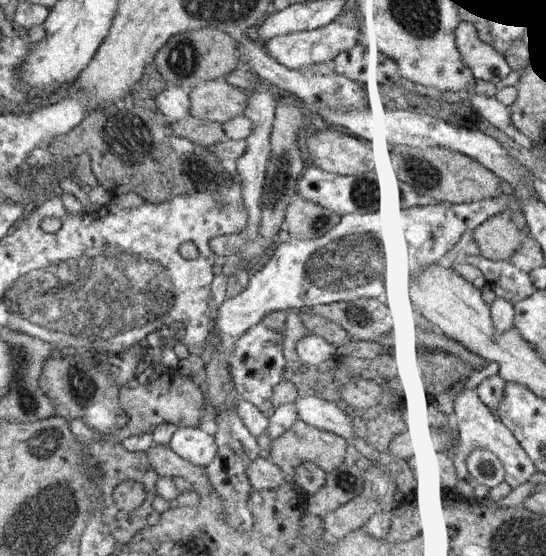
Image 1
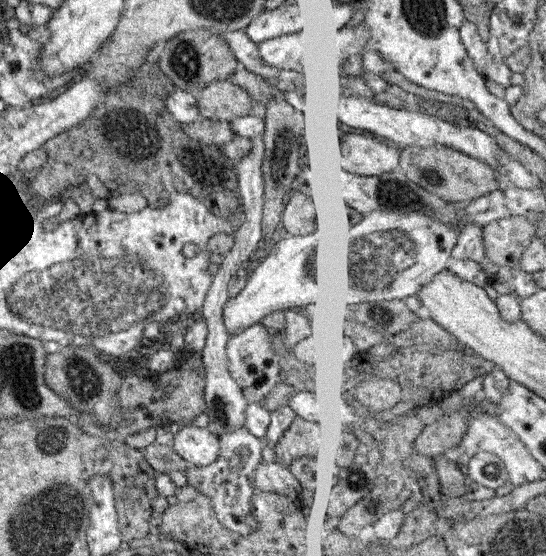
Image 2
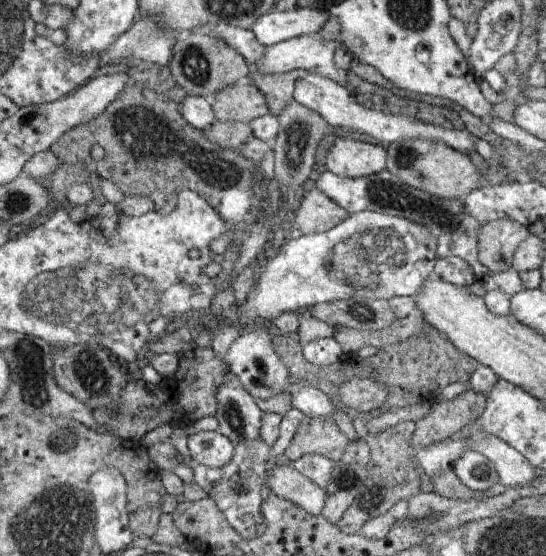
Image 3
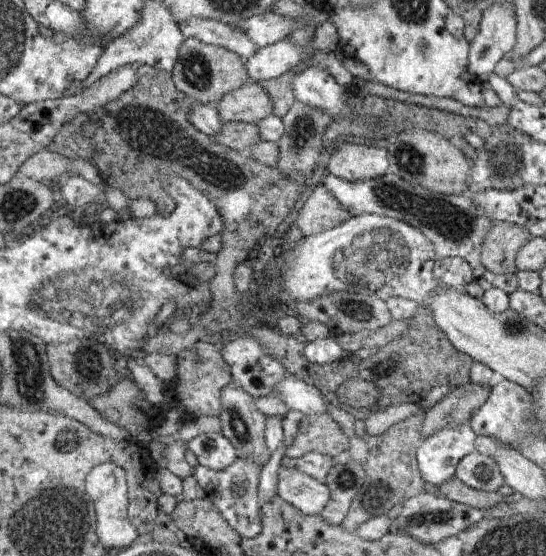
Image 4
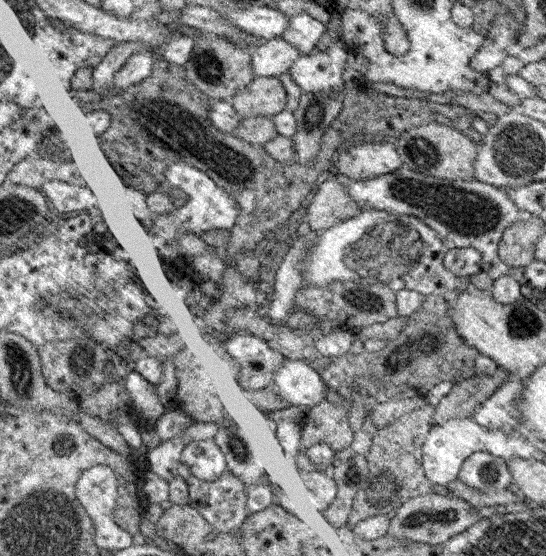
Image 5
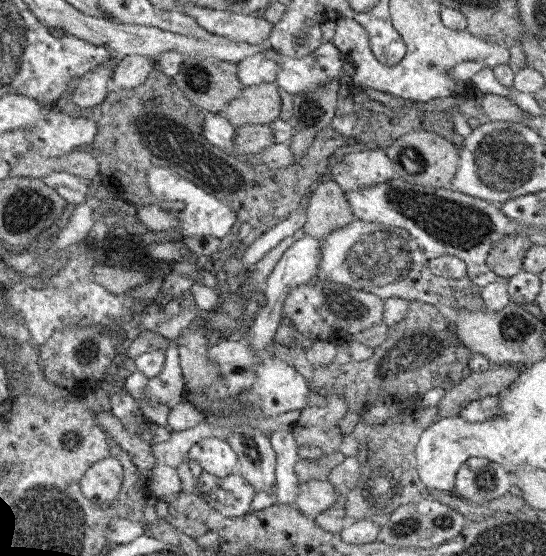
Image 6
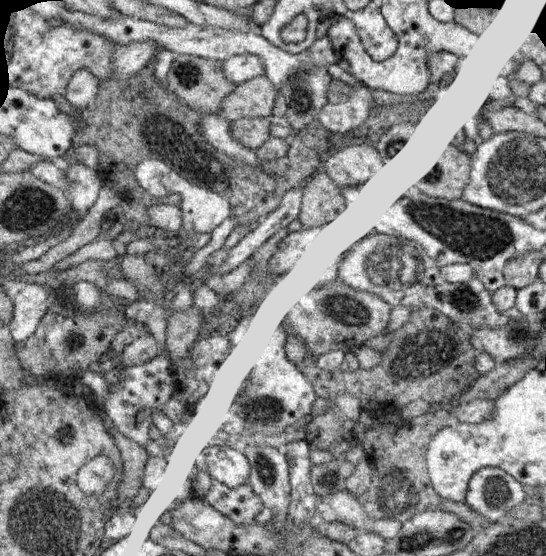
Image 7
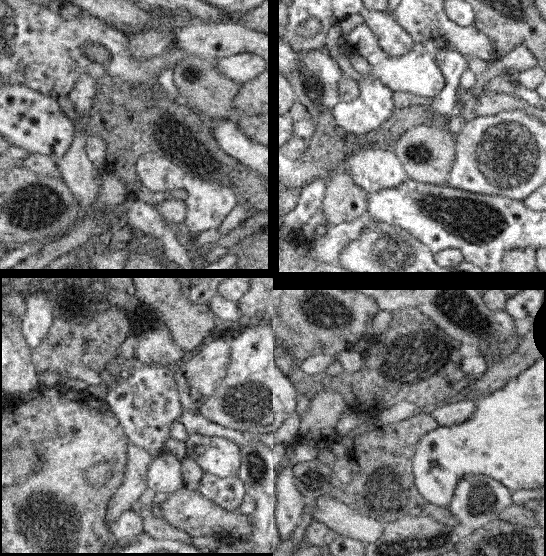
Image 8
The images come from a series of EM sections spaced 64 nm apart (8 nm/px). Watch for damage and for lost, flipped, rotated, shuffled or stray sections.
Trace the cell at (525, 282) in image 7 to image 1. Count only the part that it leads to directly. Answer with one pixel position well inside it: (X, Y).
(500, 237)

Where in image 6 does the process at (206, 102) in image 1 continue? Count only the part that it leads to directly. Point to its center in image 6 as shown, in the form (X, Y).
(261, 104)

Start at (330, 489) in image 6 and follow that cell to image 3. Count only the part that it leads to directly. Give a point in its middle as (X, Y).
(287, 482)

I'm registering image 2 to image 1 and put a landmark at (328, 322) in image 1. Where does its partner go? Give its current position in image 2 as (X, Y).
(354, 321)

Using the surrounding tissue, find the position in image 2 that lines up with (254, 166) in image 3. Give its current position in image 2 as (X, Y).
(245, 166)

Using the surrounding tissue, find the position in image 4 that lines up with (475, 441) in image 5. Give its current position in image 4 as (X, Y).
(471, 444)

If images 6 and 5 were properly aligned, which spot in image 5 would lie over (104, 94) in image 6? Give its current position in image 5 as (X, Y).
(115, 86)

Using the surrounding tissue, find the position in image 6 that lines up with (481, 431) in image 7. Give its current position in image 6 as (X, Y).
(472, 425)

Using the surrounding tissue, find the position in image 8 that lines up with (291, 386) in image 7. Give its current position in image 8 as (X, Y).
(278, 389)

